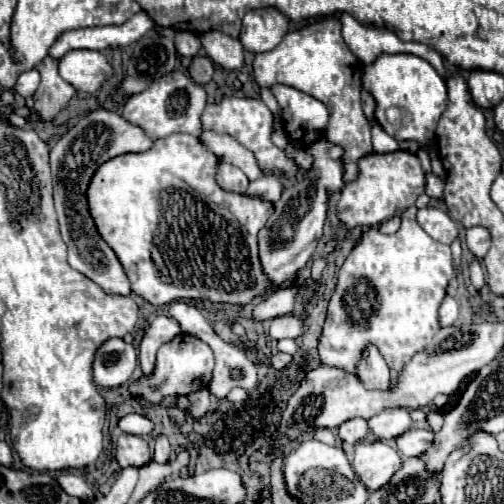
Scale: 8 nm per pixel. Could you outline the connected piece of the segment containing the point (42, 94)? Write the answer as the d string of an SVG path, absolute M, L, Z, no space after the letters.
M45 58L37 70L41 72L41 84L35 92L35 110L43 122L51 122L75 96L75 88L71 88L57 72L57 60Z

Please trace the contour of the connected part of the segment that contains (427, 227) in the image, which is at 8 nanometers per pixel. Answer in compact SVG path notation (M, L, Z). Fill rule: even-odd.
M427 206L423 210L417 212L417 222L419 226L435 240L443 242L443 244L451 244L457 238L457 224L455 220L451 220L451 216L437 208L437 206Z

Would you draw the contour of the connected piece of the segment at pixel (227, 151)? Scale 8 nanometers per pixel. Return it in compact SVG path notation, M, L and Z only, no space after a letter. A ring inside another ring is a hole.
M205 130L205 132L199 136L199 140L201 140L201 144L203 144L209 152L213 152L219 160L229 162L229 164L241 168L241 170L249 176L249 180L257 180L257 178L261 176L261 170L259 170L259 166L257 166L257 162L255 162L255 158L253 158L253 154L251 154L247 148L243 148L237 140L233 140L231 136Z

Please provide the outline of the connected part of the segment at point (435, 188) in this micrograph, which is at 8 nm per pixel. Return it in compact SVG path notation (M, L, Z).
M427 174L427 194L431 198L441 198L443 196L443 188L445 188L445 184L443 184L443 180L439 176Z

